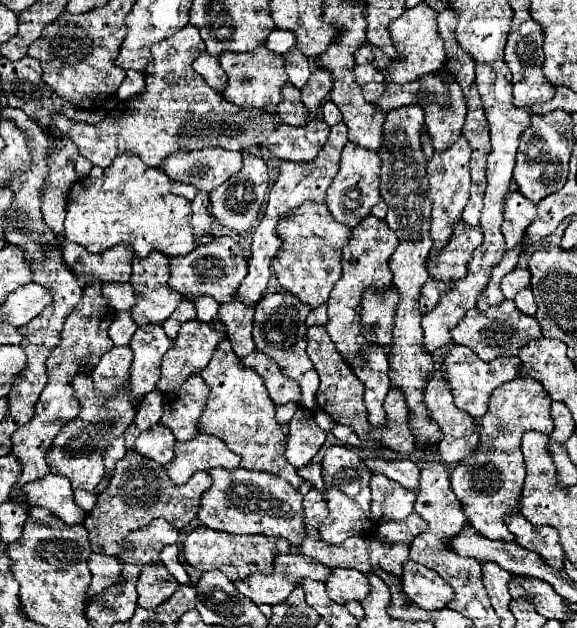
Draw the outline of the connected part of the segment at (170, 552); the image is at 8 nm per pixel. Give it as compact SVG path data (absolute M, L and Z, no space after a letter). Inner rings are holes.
M173 544L173 546L165 546L163 552L161 552L161 562L163 566L173 574L173 578L179 582L179 584L185 584L189 586L191 580L183 568L183 564L179 562L179 548Z

